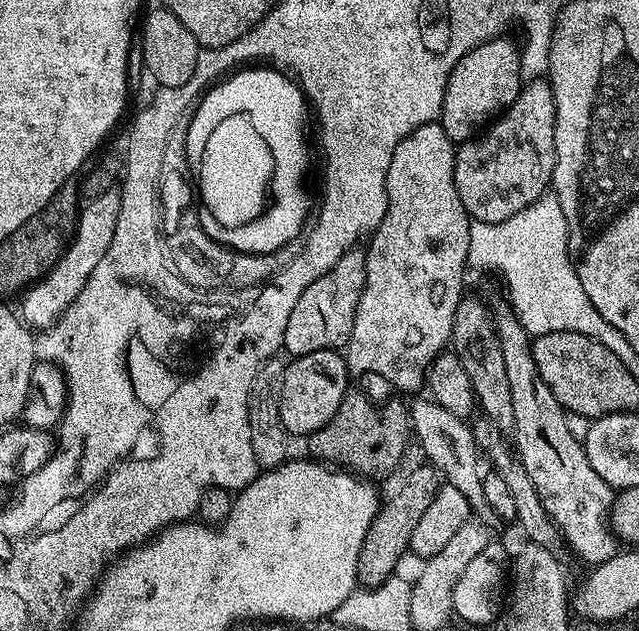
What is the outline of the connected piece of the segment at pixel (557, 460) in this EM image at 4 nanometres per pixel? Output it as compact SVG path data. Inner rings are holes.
M503 309L497 312L496 326L498 339L504 349L504 366L508 372L508 386L512 388L512 413L516 417L516 425L512 432L512 443L516 448L518 459L524 465L532 485L536 485L536 493L540 493L540 501L544 509L548 509L548 517L558 526L565 546L571 547L584 562L597 565L608 561L620 550L620 539L612 526L611 515L616 506L616 491L592 469L592 461L588 461L583 440L572 437L568 429L567 410L556 401L552 389L544 385L544 377L540 377L540 369L536 369L536 361L532 357L532 339L520 325L514 312Z

